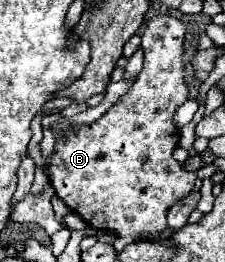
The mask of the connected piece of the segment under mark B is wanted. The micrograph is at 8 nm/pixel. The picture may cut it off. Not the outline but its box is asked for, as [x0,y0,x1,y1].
[45,16,197,242]

